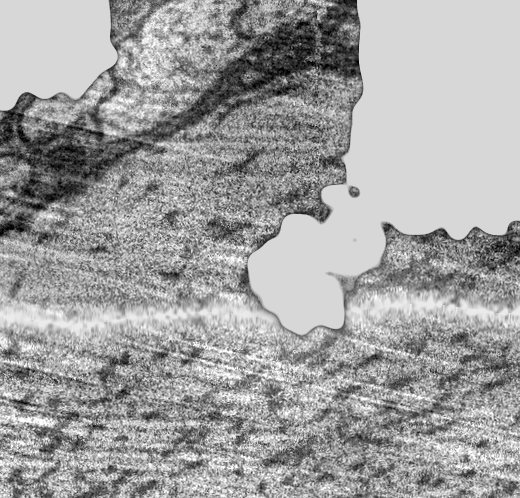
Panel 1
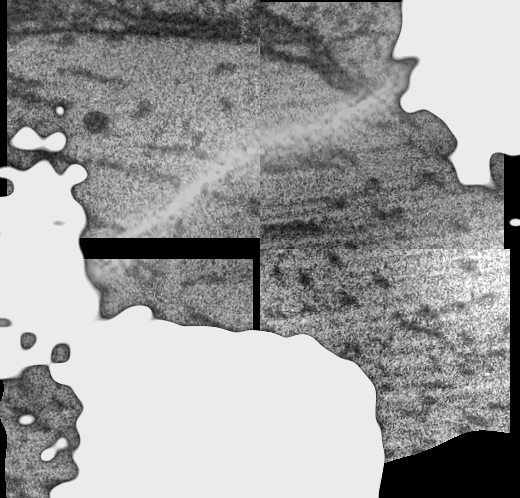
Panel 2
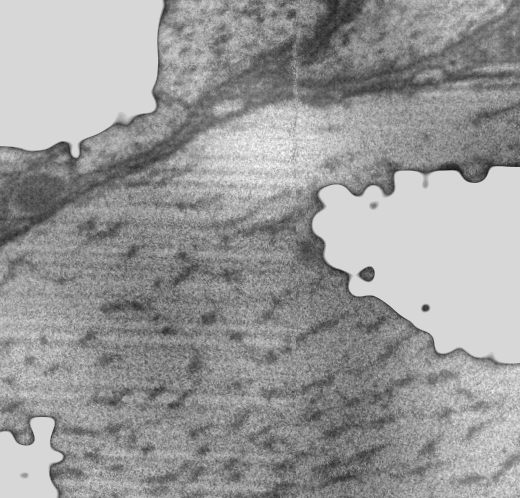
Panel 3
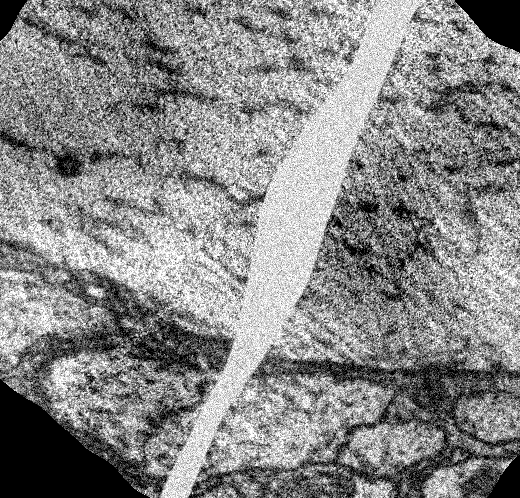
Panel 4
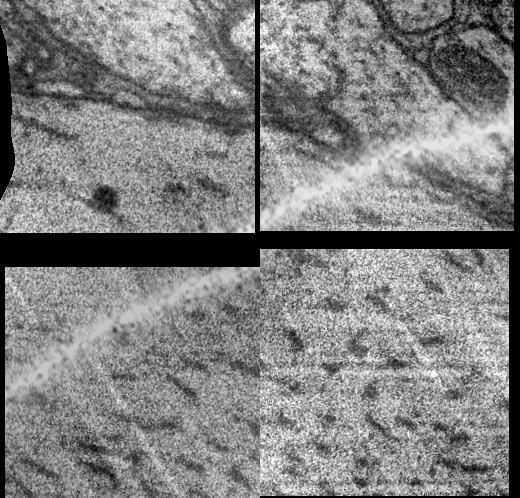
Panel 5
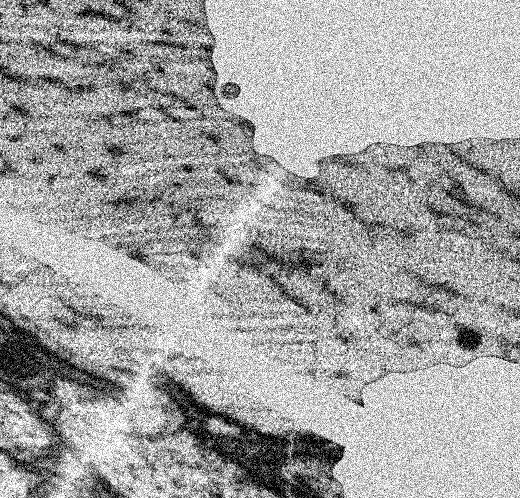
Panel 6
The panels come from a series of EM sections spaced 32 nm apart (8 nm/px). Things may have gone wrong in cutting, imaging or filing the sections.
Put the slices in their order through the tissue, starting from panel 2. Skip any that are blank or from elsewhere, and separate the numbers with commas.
2, 6, 3, 5, 1, 4

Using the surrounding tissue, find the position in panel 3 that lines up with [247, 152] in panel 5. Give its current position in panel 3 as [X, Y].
[308, 124]

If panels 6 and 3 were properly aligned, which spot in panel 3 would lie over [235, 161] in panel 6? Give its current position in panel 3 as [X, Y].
[211, 341]

